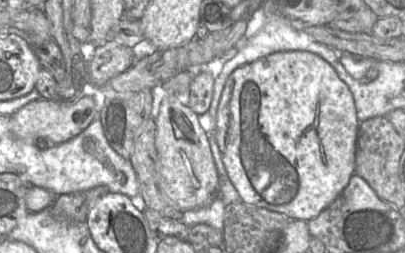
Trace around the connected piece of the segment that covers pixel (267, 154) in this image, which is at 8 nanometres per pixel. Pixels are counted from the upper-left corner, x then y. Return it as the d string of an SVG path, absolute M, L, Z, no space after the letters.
M280 51L235 69L227 78L217 111L216 140L227 175L239 194L240 202L281 213L290 220L309 221L342 193L355 173L359 124L353 95L330 63L309 51Z

